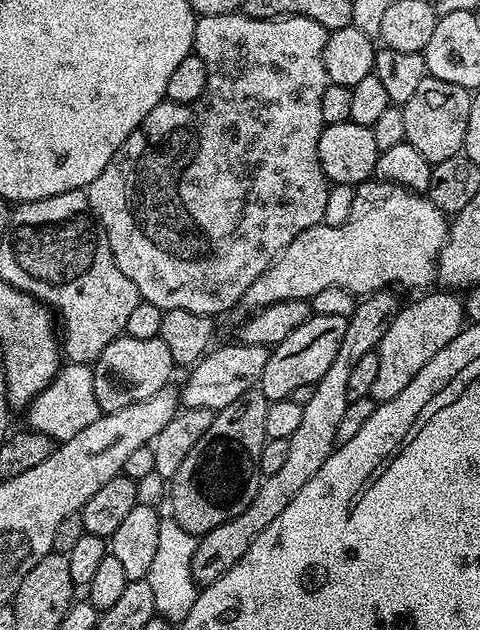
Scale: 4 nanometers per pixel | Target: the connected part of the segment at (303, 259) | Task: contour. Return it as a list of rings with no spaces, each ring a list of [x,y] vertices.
[[[369,180],[361,182],[355,187],[352,198],[352,211],[345,222],[337,226],[321,224],[311,226],[302,232],[278,255],[273,262],[246,288],[242,299],[242,306],[248,312],[255,312],[266,308],[270,304],[278,304],[282,300],[303,298],[310,300],[322,288],[337,286],[346,288],[346,292],[357,296],[367,296],[377,290],[388,287],[401,286],[404,290],[428,288],[436,278],[436,261],[444,241],[448,239],[449,219],[423,193],[413,192],[406,186],[399,186],[396,182],[387,180]]]

